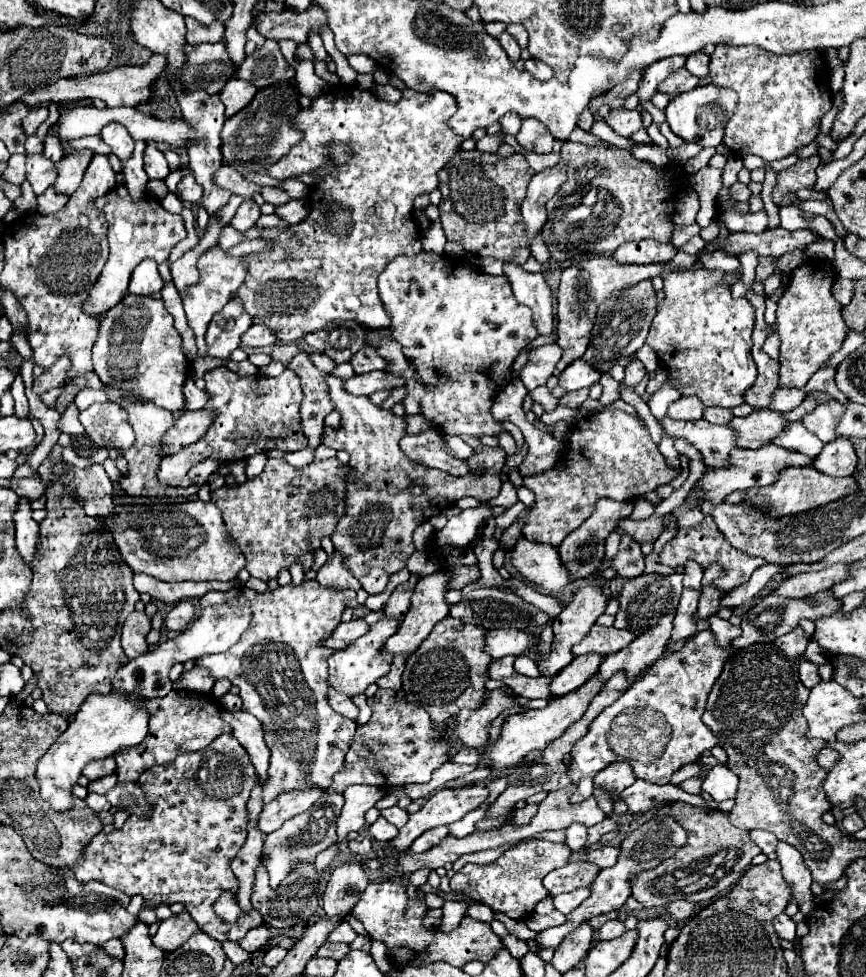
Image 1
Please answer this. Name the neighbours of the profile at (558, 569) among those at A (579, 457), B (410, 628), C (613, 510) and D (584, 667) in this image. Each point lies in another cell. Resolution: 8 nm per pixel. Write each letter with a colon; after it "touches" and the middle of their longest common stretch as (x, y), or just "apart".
A: touches (539, 542)
B: apart
C: touches (565, 566)
D: apart

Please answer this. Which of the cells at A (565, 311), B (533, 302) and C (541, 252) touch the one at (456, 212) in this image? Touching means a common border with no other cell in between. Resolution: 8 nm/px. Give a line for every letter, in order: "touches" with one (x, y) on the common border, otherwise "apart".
A: apart
B: touches (513, 262)
C: touches (530, 252)

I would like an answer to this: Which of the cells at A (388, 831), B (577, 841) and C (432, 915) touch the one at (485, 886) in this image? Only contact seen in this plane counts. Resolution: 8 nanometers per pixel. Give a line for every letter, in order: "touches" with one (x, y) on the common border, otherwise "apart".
A: apart
B: touches (568, 845)
C: apart

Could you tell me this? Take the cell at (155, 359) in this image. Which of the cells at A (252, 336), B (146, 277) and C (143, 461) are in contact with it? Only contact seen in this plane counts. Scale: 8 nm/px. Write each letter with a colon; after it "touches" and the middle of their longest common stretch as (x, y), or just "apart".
A: apart
B: touches (139, 295)
C: touches (140, 402)

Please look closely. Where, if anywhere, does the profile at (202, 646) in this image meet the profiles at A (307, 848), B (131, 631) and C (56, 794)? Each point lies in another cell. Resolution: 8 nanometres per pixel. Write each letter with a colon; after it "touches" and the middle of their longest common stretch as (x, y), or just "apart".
A: apart
B: touches (138, 655)
C: touches (127, 693)

